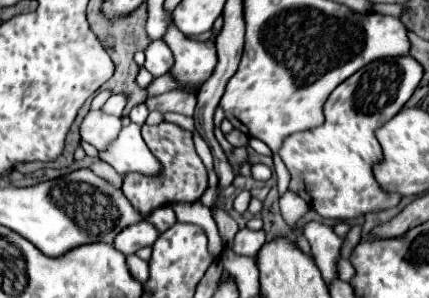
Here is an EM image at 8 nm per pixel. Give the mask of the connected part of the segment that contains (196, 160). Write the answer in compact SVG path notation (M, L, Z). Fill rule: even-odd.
M163 122L159 126L143 126L143 140L151 148L151 152L161 160L163 172L161 176L141 176L141 174L127 174L123 182L123 194L127 200L143 214L151 210L171 204L171 202L197 202L203 192L207 190L207 168L203 166L201 158L195 152L191 132Z

